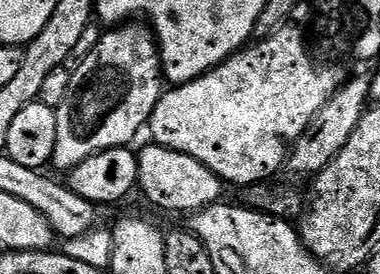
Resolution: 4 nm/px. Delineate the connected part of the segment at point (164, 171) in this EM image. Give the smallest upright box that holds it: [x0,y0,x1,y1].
[136,142,222,217]

